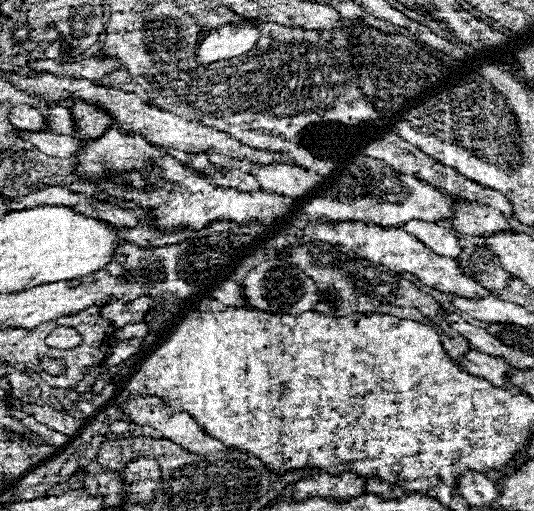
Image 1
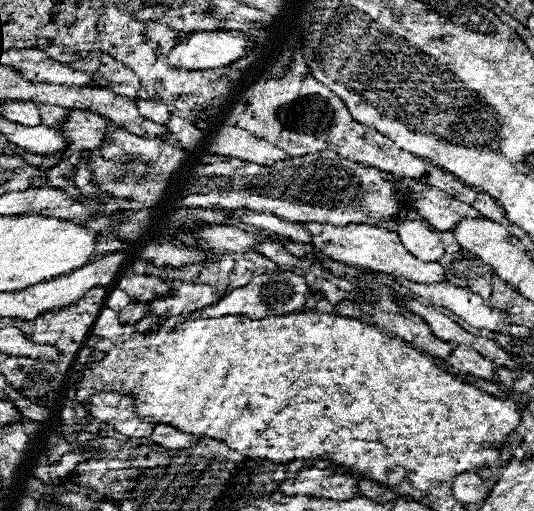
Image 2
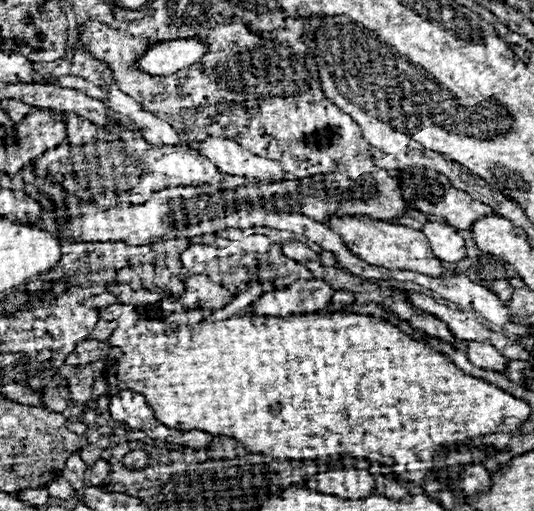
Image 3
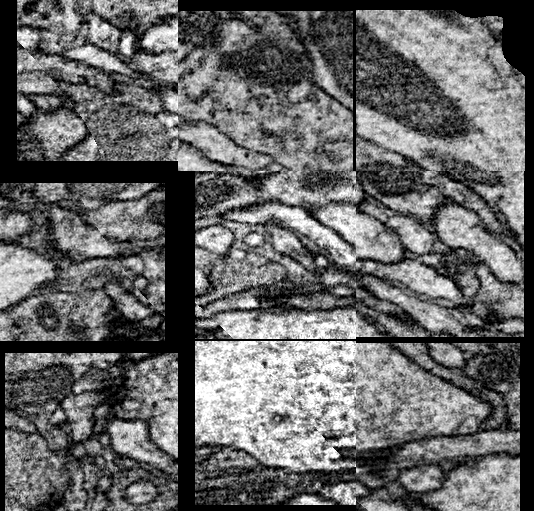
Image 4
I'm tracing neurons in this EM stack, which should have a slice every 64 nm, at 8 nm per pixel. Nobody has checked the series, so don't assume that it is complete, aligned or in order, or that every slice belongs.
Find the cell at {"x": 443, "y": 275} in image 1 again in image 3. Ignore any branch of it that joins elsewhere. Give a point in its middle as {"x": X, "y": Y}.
{"x": 390, "y": 246}

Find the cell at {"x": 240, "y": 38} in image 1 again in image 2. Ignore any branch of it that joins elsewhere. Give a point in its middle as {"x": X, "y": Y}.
{"x": 206, "y": 50}

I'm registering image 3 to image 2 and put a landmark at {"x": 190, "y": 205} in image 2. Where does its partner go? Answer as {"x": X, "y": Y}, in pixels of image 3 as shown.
{"x": 205, "y": 226}

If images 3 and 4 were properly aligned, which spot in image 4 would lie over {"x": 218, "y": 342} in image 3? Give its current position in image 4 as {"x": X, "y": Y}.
{"x": 233, "y": 353}

